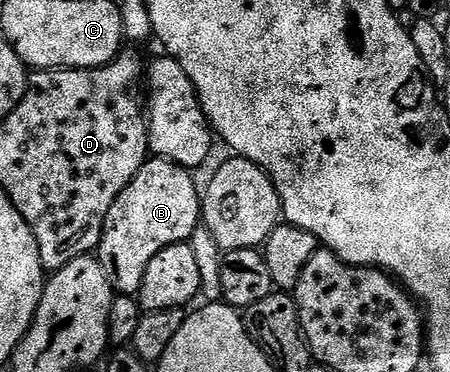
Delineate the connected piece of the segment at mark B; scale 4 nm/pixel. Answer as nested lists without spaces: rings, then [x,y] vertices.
[[[149,159],[134,175],[134,179],[114,199],[114,207],[110,207],[110,215],[106,215],[106,223],[102,231],[102,239],[98,246],[98,256],[106,271],[106,279],[113,290],[120,295],[136,295],[140,292],[140,284],[146,275],[146,267],[150,267],[150,259],[171,245],[182,245],[191,242],[196,229],[202,225],[202,193],[196,190],[196,181],[189,170],[172,161]]]

